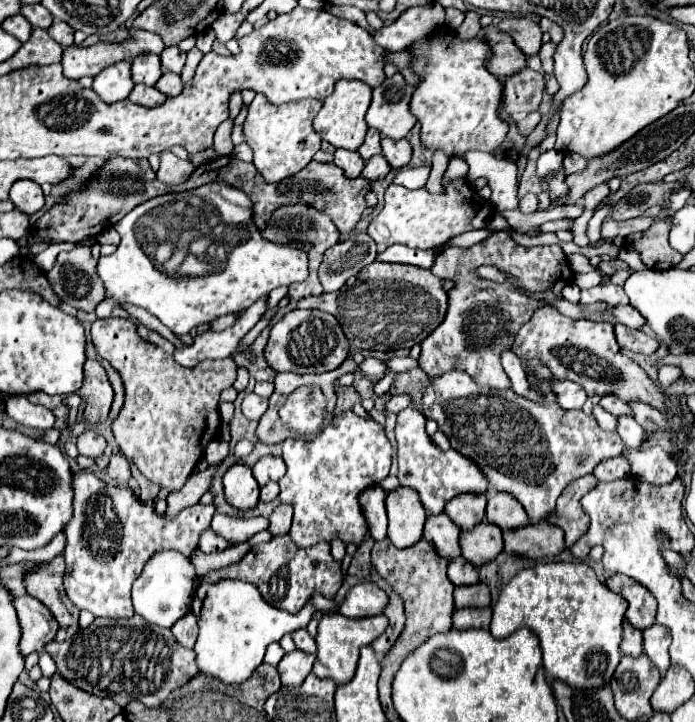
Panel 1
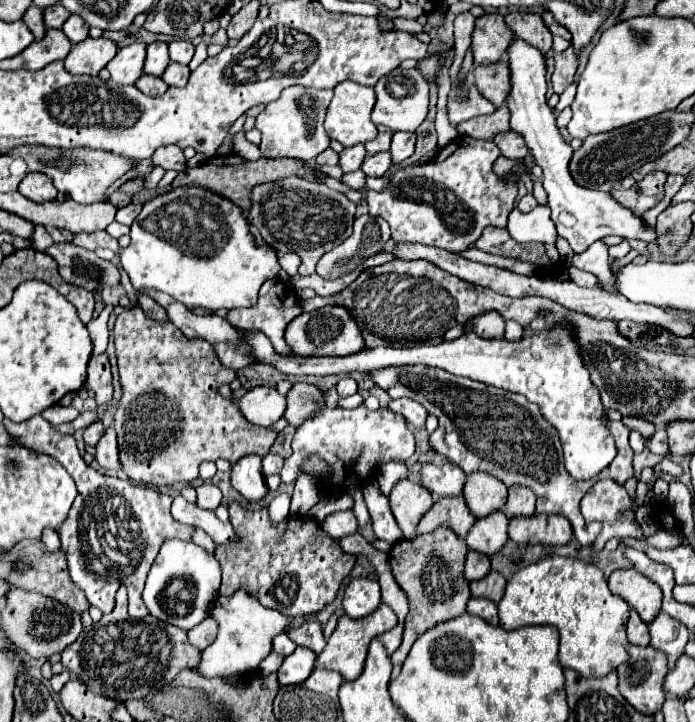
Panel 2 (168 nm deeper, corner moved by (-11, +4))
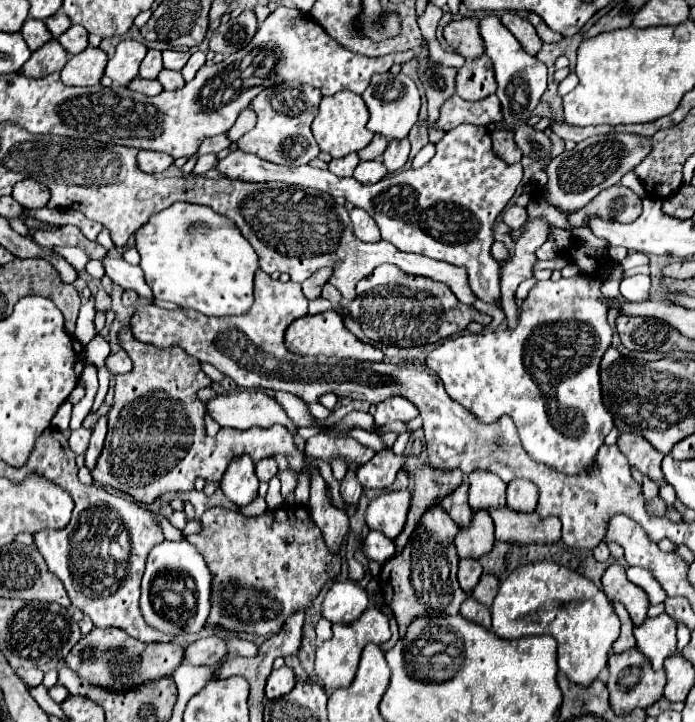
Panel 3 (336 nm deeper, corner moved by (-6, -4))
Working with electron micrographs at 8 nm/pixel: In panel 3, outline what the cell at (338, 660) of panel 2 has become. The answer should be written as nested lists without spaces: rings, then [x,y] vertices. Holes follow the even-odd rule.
[[[370,605],[356,621],[348,625],[332,625],[332,637],[316,649],[316,675],[326,683],[326,691],[348,687],[356,675],[360,653],[366,643],[386,643],[390,639],[388,617],[374,605]]]

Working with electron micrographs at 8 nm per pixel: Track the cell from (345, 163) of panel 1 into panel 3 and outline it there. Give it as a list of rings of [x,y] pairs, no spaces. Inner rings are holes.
[[[350,153],[350,155],[346,155],[346,157],[340,157],[340,159],[332,159],[330,161],[330,171],[334,173],[334,175],[338,175],[338,177],[350,177],[352,173],[354,173],[354,169],[356,169],[356,165],[358,165],[358,155],[356,153]]]

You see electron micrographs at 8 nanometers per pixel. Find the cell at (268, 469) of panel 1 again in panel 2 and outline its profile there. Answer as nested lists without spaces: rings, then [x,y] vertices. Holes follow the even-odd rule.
[[[269,453],[269,455],[265,455],[263,457],[263,473],[265,475],[275,475],[275,473],[281,473],[281,469],[283,469],[283,457],[281,455],[273,455],[273,453]]]

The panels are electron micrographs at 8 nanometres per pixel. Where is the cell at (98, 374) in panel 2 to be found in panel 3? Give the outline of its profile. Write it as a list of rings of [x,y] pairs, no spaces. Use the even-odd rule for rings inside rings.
[[[118,351],[118,353],[114,353],[114,355],[110,355],[108,359],[106,359],[106,367],[110,369],[110,371],[130,371],[132,369],[132,361],[128,359],[128,355],[126,355],[126,351]]]

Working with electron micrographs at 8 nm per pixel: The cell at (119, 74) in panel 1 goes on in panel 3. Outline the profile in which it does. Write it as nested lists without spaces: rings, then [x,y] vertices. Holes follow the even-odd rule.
[[[134,39],[120,41],[114,57],[108,61],[106,75],[118,85],[128,85],[138,75],[138,67],[146,51],[148,51],[146,45],[140,41],[134,41]]]

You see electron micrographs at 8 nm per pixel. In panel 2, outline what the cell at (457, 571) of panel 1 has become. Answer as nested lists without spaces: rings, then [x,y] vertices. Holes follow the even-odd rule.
[[[469,549],[467,561],[465,561],[465,579],[467,581],[477,581],[477,579],[483,579],[489,571],[491,571],[489,557],[481,555],[481,553],[473,551],[473,549]]]

